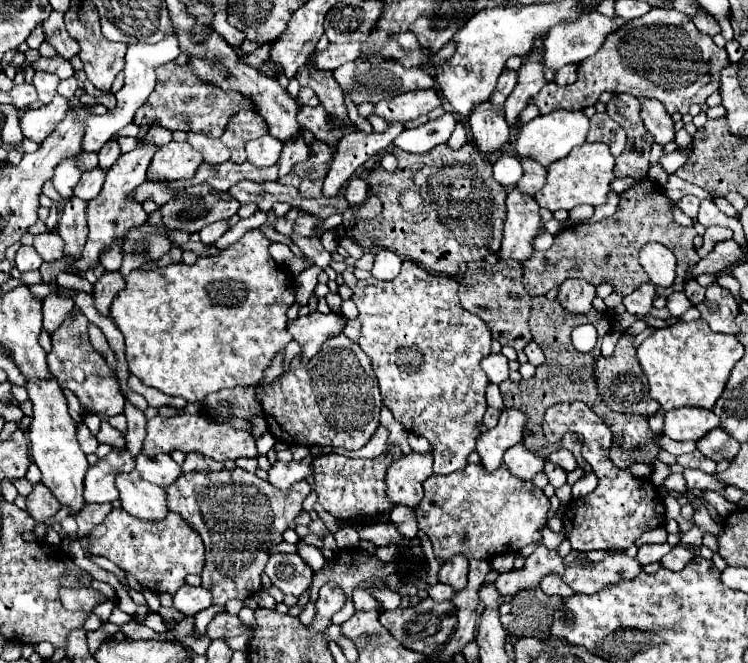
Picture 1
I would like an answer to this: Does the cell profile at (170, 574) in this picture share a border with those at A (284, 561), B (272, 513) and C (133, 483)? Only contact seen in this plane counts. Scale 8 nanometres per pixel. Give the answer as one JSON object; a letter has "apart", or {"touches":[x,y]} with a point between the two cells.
{"A":"apart","B":{"touches":[196,532]},"C":{"touches":[144,519]}}

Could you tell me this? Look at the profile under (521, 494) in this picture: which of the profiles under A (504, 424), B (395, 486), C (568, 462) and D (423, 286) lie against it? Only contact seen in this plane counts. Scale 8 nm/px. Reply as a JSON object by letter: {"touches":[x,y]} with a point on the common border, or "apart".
{"A":{"touches":[485,470]},"B":{"touches":[423,490]},"C":"apart","D":{"touches":[450,472]}}

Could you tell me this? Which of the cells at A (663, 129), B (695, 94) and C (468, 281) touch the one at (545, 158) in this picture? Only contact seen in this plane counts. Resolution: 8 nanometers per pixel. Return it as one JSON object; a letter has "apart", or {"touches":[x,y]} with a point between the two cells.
{"A":"apart","B":{"touches":[563,109]},"C":"apart"}

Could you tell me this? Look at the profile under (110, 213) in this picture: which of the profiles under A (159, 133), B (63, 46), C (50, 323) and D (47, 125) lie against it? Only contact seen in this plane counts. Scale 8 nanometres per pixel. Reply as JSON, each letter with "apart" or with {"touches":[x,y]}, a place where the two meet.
{"A":{"touches":[152,140]},"B":"apart","C":{"touches":[62,297]},"D":"apart"}

